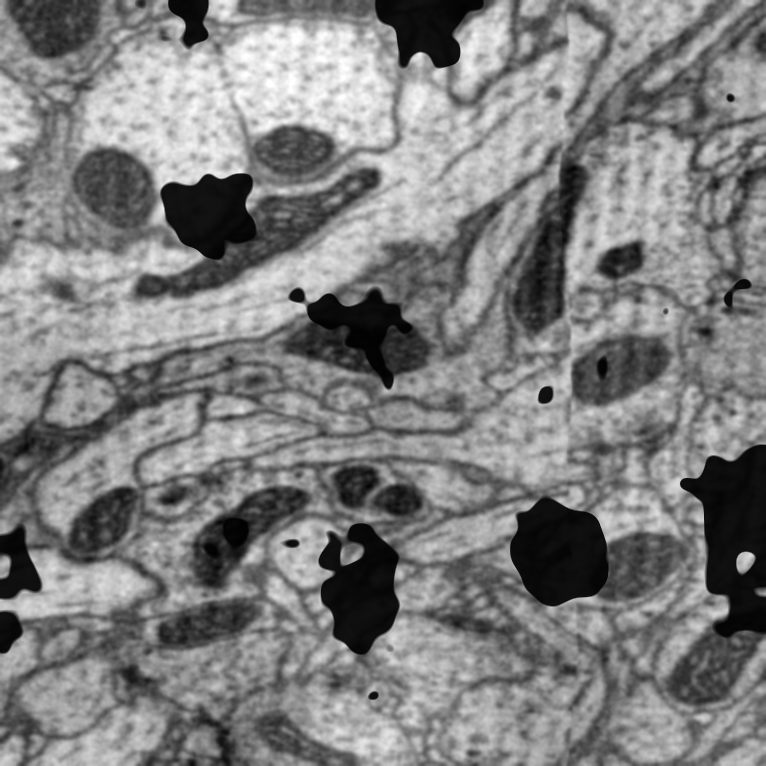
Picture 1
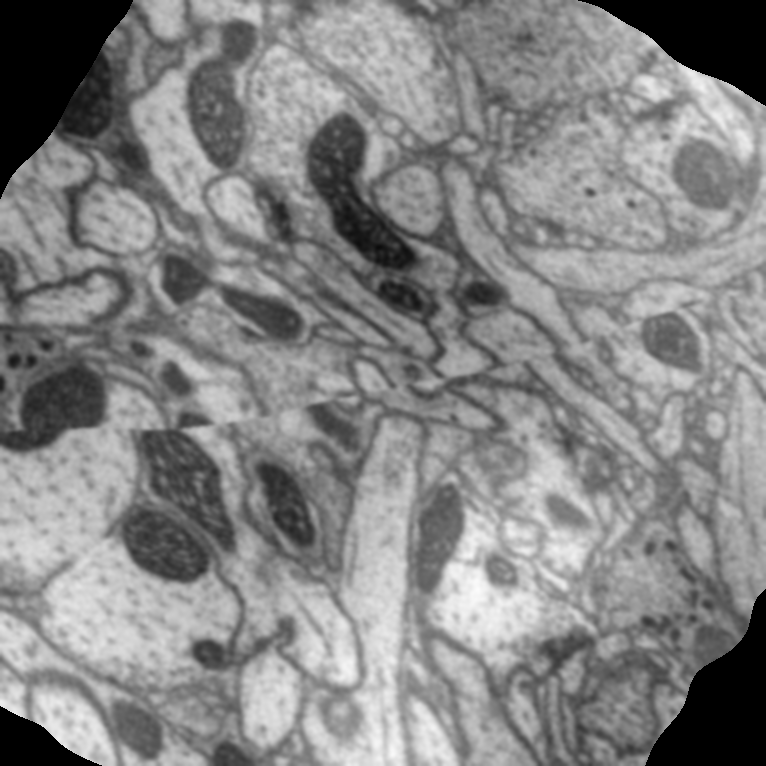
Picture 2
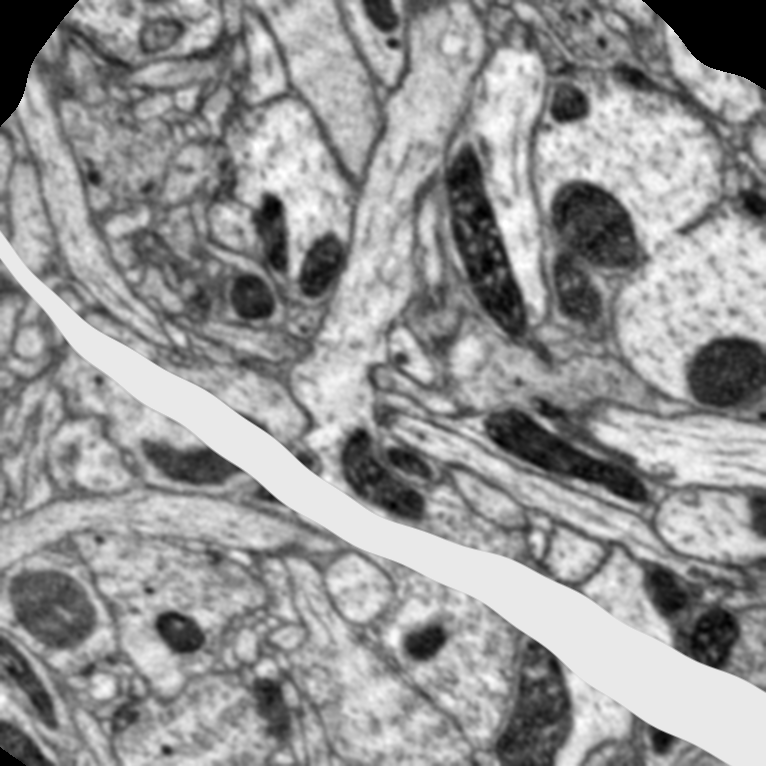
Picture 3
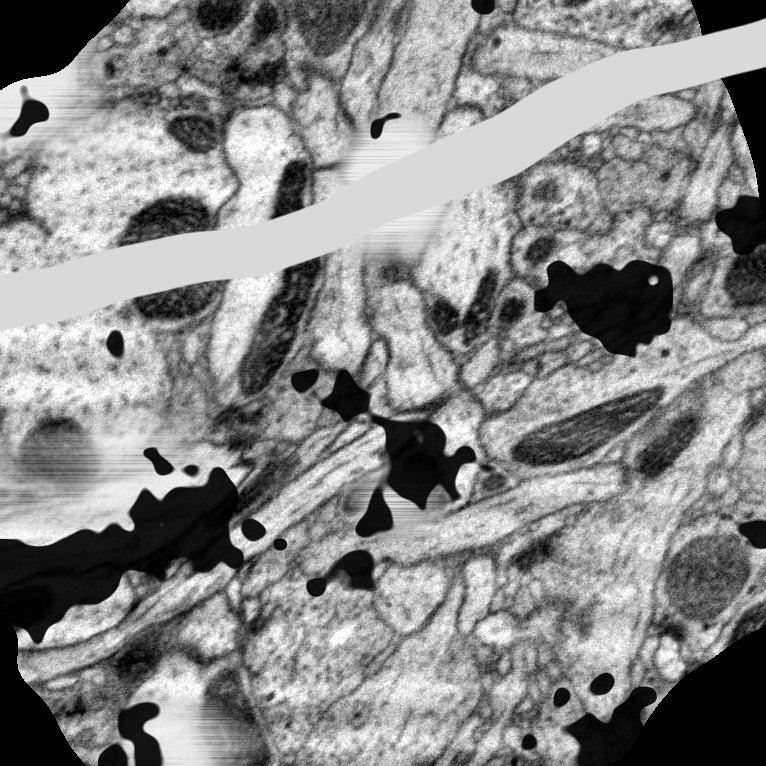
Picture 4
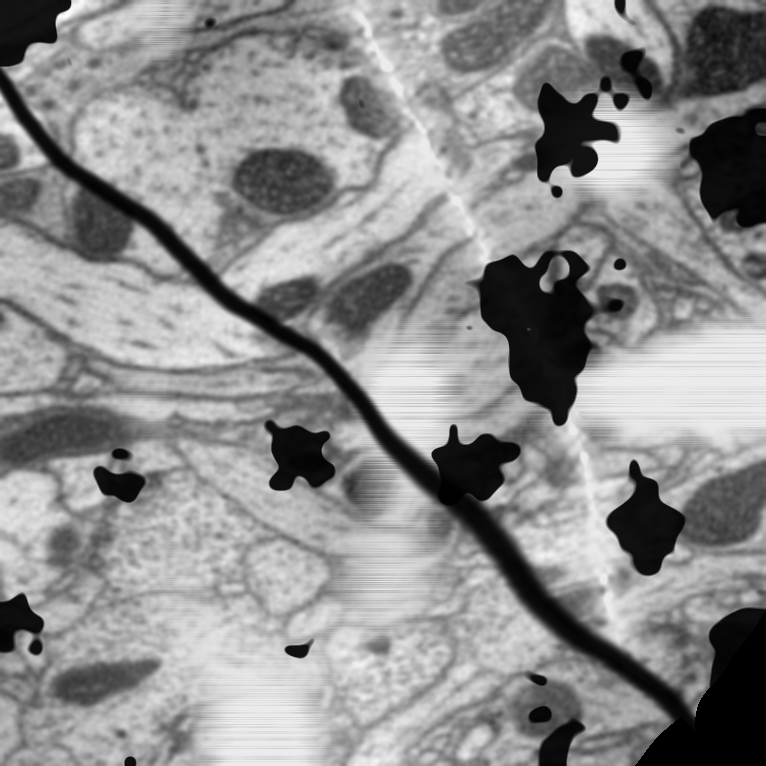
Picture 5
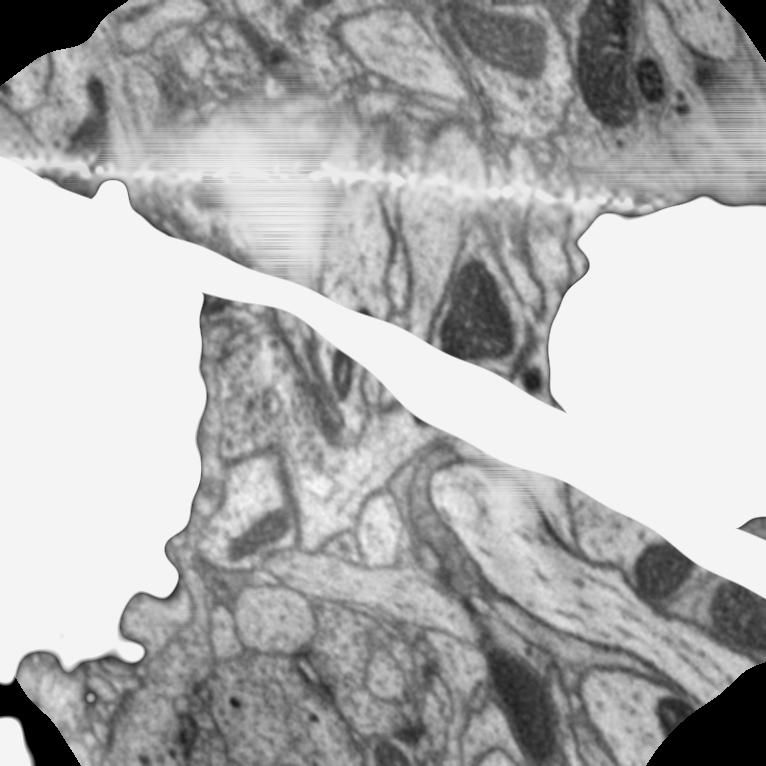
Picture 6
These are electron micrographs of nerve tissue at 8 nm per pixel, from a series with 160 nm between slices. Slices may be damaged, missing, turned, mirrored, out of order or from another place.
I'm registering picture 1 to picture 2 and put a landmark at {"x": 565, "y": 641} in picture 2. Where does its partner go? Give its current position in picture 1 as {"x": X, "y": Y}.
{"x": 686, "y": 253}

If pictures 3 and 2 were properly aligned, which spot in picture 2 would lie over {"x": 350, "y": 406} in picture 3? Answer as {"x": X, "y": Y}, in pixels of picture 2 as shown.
{"x": 437, "y": 344}

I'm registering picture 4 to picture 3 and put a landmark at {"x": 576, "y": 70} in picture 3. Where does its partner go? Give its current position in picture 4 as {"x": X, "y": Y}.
{"x": 186, "y": 95}

